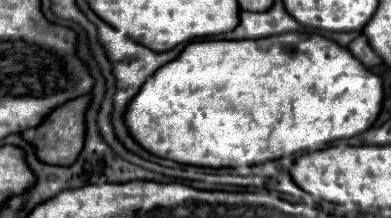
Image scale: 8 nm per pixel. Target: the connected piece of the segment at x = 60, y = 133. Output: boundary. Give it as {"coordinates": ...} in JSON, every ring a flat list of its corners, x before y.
{"coordinates":[[91,95,71,99,63,105,59,105,57,109,53,109,39,127,29,127,21,133,21,137,27,143,37,147,37,159,39,161,49,163,49,165,71,165,71,163,75,163,77,155,83,149,83,135,85,135,83,113,85,113,89,101,91,101]]}

